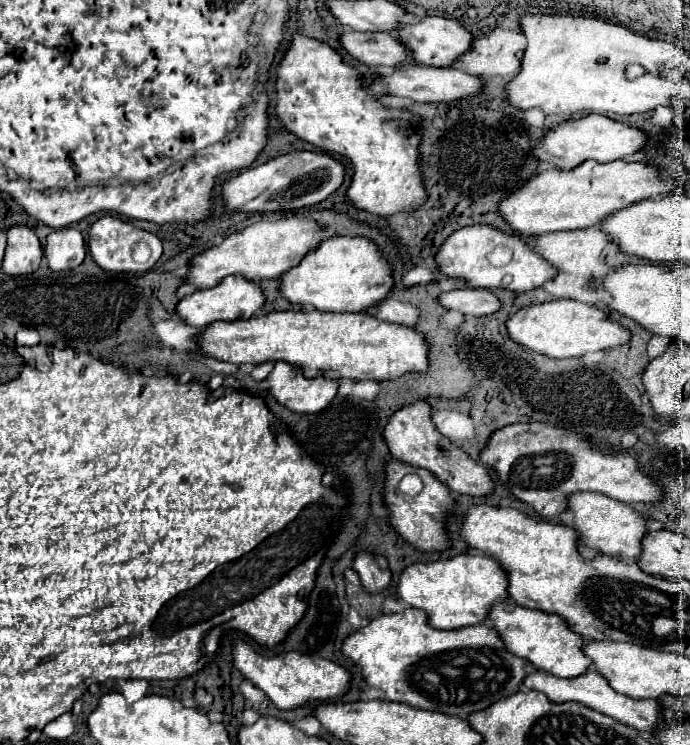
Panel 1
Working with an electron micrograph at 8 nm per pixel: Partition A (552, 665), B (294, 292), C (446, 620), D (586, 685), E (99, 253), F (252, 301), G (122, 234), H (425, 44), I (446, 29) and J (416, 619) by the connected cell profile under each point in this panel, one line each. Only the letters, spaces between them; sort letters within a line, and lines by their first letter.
A
B
C
D
E G
F
H I
J

